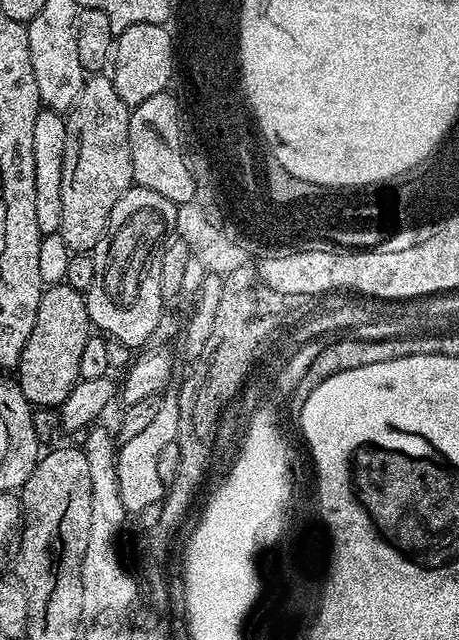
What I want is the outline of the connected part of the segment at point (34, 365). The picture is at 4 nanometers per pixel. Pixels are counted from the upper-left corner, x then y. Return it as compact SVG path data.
M66 282L51 283L43 290L36 309L36 325L28 333L28 345L20 353L16 382L34 409L58 409L79 383L78 366L84 345L88 345L92 324L86 308L86 296Z

